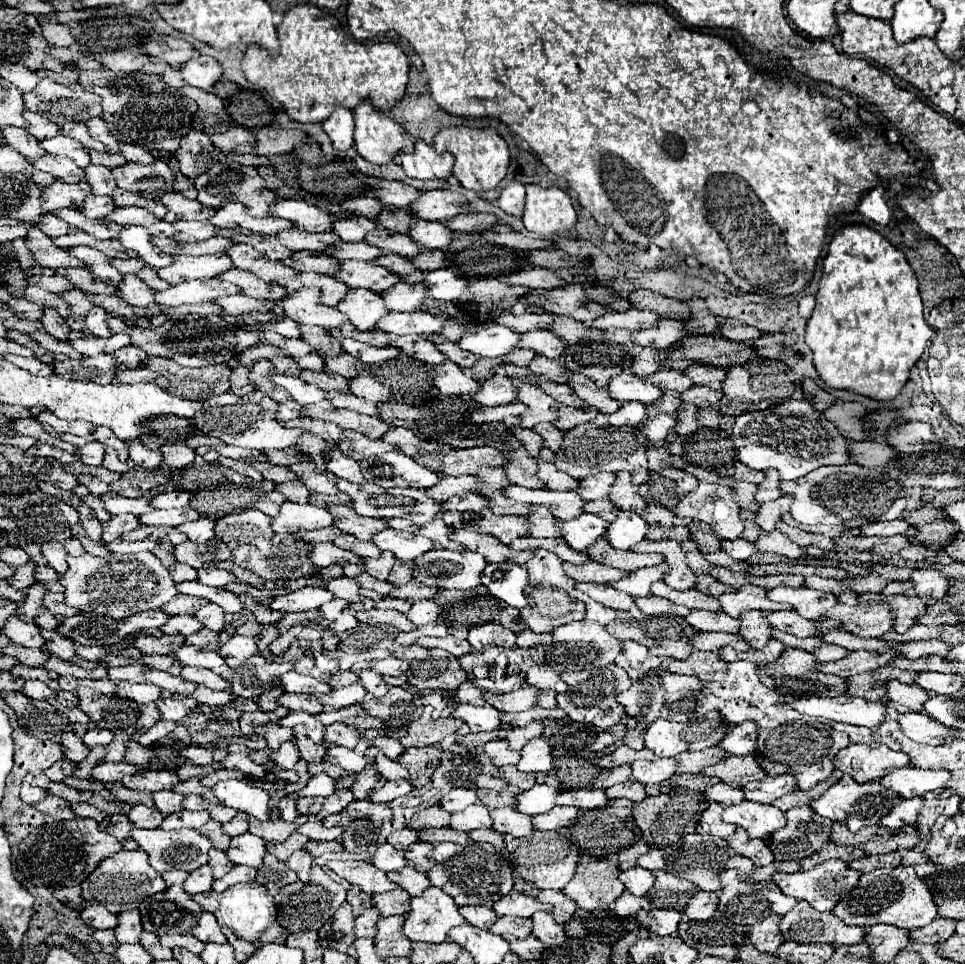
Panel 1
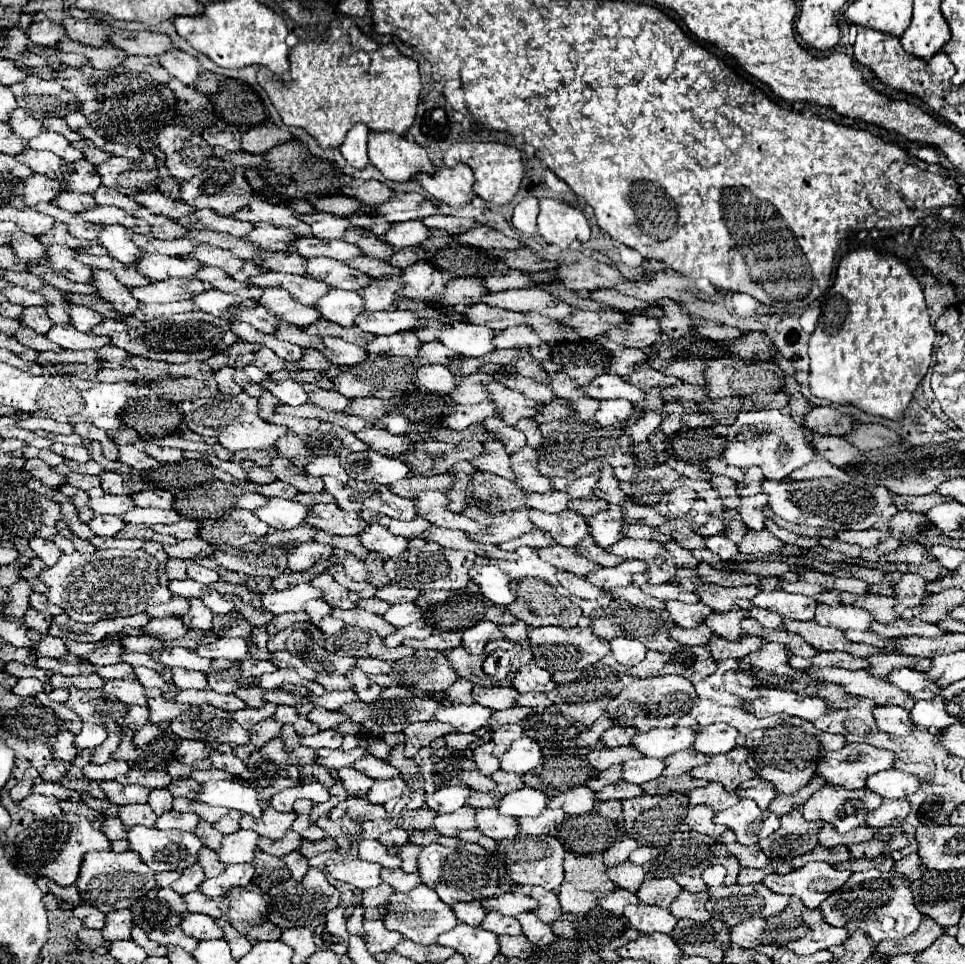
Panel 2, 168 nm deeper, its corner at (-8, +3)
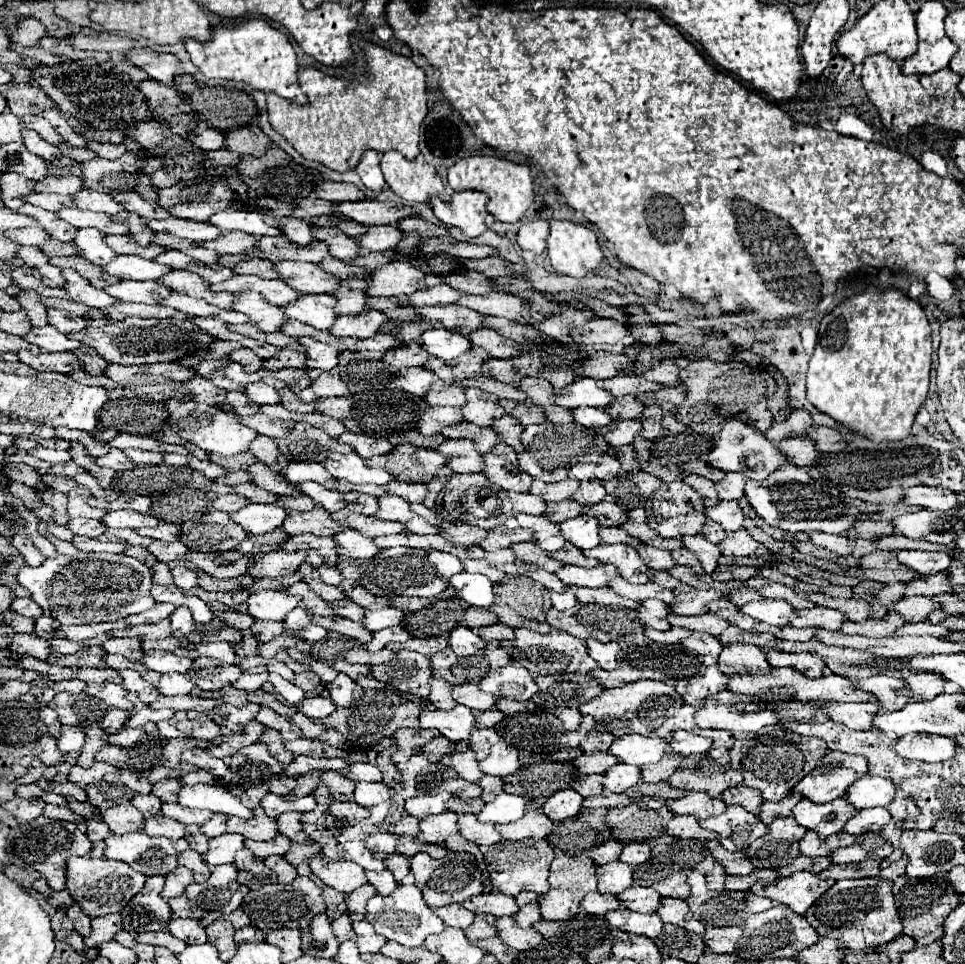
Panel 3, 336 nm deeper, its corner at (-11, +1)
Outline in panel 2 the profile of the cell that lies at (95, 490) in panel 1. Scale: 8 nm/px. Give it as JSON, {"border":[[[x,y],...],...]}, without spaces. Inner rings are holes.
{"border":[[[67,474],[65,478],[67,478],[67,484],[73,484],[79,490],[85,490],[85,492],[99,486],[99,478],[97,476],[89,476],[89,474]]]}

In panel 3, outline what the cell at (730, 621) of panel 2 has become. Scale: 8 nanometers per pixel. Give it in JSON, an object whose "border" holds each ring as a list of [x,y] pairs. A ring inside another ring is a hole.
{"border":[[[668,614],[668,622],[672,626],[682,626],[686,630],[694,630],[694,632],[706,632],[712,636],[718,636],[726,630],[728,622],[720,620],[716,614],[696,614],[696,616],[678,616],[678,614]]]}

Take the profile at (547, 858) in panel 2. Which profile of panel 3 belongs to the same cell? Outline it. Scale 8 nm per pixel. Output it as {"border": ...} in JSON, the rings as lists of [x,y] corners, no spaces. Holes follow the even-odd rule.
{"border":[[[532,838],[520,842],[500,840],[488,848],[480,848],[480,852],[484,854],[492,886],[498,888],[502,894],[516,896],[522,890],[530,890],[536,894],[548,892],[548,868],[554,860],[554,850],[546,840],[532,840]]]}

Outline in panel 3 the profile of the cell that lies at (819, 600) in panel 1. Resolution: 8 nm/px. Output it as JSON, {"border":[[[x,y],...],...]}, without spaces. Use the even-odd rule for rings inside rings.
{"border":[[[756,600],[740,606],[740,612],[770,626],[784,626],[788,624],[794,608],[784,600]]]}

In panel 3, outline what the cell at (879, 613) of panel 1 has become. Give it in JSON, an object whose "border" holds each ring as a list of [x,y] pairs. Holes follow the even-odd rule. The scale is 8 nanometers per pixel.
{"border":[[[814,606],[808,610],[796,610],[792,614],[790,624],[796,628],[824,628],[824,630],[838,630],[840,624],[844,622],[844,614],[832,608],[822,608],[822,606]]]}

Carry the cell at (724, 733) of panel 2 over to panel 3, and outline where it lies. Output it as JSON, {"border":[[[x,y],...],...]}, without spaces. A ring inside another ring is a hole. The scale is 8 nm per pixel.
{"border":[[[686,730],[672,732],[670,738],[668,738],[668,742],[670,742],[670,748],[676,754],[680,754],[680,756],[690,756],[690,754],[706,752],[712,746],[710,738],[702,738],[702,736],[696,736],[692,732],[686,732]]]}

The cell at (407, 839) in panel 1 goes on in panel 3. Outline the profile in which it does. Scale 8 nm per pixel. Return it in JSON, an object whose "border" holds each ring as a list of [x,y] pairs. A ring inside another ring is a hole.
{"border":[[[372,834],[366,838],[366,848],[372,850],[372,852],[380,852],[380,854],[392,854],[394,852],[394,846],[396,846],[396,840],[398,836],[394,834]]]}

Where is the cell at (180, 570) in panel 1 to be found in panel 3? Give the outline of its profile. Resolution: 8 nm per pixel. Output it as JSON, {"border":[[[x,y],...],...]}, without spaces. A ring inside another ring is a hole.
{"border":[[[158,562],[158,564],[154,564],[150,568],[150,572],[152,572],[152,582],[154,584],[172,584],[172,574],[170,574],[170,566],[168,564]]]}

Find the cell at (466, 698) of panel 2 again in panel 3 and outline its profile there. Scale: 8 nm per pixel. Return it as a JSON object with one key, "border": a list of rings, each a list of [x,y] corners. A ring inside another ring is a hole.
{"border":[[[432,678],[432,684],[430,684],[430,694],[428,694],[428,702],[434,706],[434,708],[444,708],[444,710],[450,710],[456,702],[450,694],[452,686],[440,678]]]}

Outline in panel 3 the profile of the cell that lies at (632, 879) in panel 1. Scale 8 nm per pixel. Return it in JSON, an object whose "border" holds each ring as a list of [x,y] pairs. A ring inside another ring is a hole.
{"border":[[[614,860],[606,866],[598,866],[596,876],[600,894],[620,894],[632,884],[632,868],[620,860]]]}

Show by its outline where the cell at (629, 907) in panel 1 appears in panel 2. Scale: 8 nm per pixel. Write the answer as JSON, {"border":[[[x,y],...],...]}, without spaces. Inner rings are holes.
{"border":[[[617,888],[617,892],[611,892],[609,896],[605,896],[605,900],[601,898],[599,900],[599,904],[605,908],[605,910],[609,910],[609,912],[613,912],[613,914],[623,914],[623,908],[625,906],[629,906],[629,904],[639,904],[641,900],[637,898],[637,894],[633,894],[633,892],[627,892],[627,890],[621,890],[621,888]]]}

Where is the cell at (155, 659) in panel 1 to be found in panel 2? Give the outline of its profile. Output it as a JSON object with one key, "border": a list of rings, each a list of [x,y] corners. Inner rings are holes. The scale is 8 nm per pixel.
{"border":[[[127,652],[123,654],[123,660],[131,666],[147,666],[147,668],[155,666],[155,660],[149,654],[141,654],[141,652]]]}

